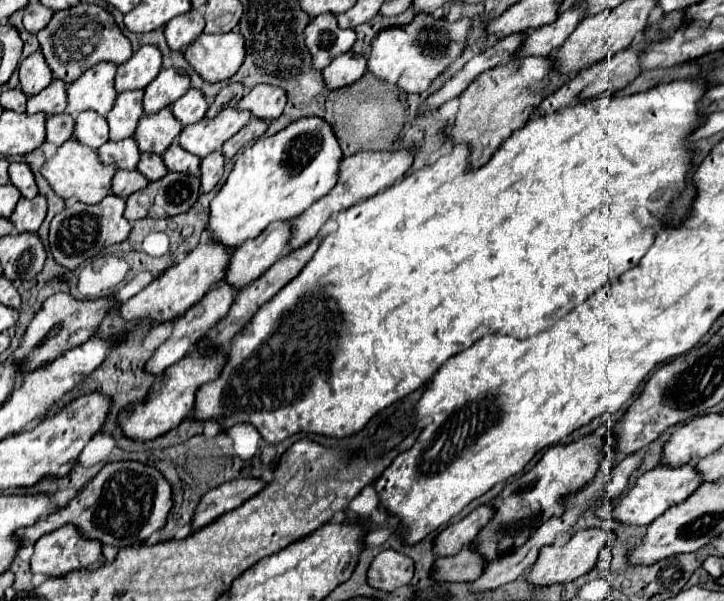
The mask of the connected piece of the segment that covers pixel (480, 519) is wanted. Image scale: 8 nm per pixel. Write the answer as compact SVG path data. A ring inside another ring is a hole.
M478 505L470 515L466 515L464 519L450 523L448 527L444 527L436 541L434 541L434 551L438 557L446 557L446 555L454 555L458 553L464 545L470 545L474 541L474 537L484 529L484 525L490 523L490 519L494 517L494 507L492 505Z

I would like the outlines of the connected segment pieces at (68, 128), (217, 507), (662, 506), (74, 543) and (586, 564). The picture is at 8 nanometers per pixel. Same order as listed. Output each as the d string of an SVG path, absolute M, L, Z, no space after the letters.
M58 113L54 117L48 117L46 123L46 141L54 145L62 145L68 137L74 133L74 117L68 113Z
M240 477L240 479L228 481L212 491L208 491L202 497L202 501L192 517L192 531L200 529L200 527L216 521L220 515L240 507L244 501L248 501L250 497L260 493L260 489L264 489L264 485L266 485L264 479Z
M664 463L664 465L658 465L656 469L650 469L644 475L640 475L638 483L618 501L618 505L614 501L606 499L602 509L598 509L598 515L602 519L612 519L612 521L620 521L620 523L650 525L666 509L688 499L700 485L702 485L702 477L698 477L698 473L694 473L694 463L682 465L682 467L672 467L672 465Z
M64 525L62 529L40 537L30 561L34 573L44 573L48 577L60 577L72 569L96 567L102 563L102 543L82 537L76 525Z
M588 527L588 529L582 529L582 531L576 531L566 545L562 545L562 547L548 545L546 549L542 549L538 561L534 563L534 567L526 575L526 579L530 583L534 583L534 585L550 585L550 583L566 583L566 581L572 581L572 579L588 573L596 565L598 555L608 545L610 537L612 535L608 531L604 531L602 527Z

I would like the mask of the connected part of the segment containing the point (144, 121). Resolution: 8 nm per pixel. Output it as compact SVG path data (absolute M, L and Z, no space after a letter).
M170 107L160 109L154 115L144 115L138 123L138 129L134 133L140 151L158 153L162 155L172 141L180 135L182 125L178 125L178 119L172 115Z

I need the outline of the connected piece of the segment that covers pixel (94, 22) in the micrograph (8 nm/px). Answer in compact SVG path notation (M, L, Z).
M78 3L72 9L56 11L52 21L36 35L40 41L40 49L54 73L54 79L62 79L64 83L76 81L84 71L94 67L100 61L110 61L114 65L122 65L132 57L132 45L116 25L114 17L100 5Z

